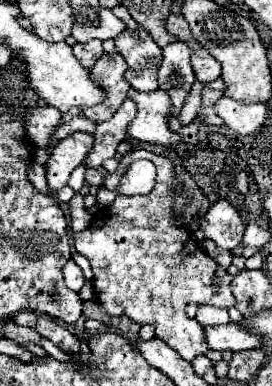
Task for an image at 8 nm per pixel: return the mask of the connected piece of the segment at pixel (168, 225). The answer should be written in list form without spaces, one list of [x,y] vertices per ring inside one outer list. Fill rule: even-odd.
[[[145,149],[131,151],[121,157],[117,171],[103,177],[103,187],[115,191],[121,175],[135,159],[147,159],[157,167],[155,187],[149,195],[117,195],[117,199],[101,207],[89,229],[73,235],[77,253],[85,255],[93,269],[93,289],[97,301],[109,315],[127,315],[139,325],[155,323],[155,335],[171,345],[185,361],[207,353],[203,327],[195,319],[187,319],[187,303],[203,303],[213,307],[233,307],[231,279],[219,263],[215,263],[203,247],[191,239],[189,231],[177,225],[173,215],[173,191],[177,187],[177,173],[167,157],[149,153]],[[219,279],[215,287],[213,281]]]

